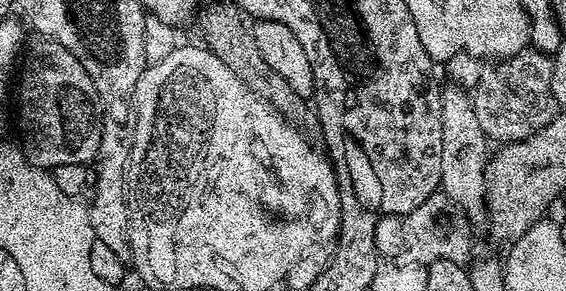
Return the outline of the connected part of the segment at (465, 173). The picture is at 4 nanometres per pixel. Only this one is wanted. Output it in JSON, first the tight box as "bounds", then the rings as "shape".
{"bounds":[440,88,490,218],"shape":[[[445,88],[440,94],[442,99],[442,179],[440,180],[440,189],[461,214],[472,218],[478,216],[479,213],[481,216],[485,212],[487,181],[484,178],[484,172],[490,156],[490,148],[488,149],[490,138],[484,134],[482,127],[478,124],[471,96],[463,88],[449,88]]]}

